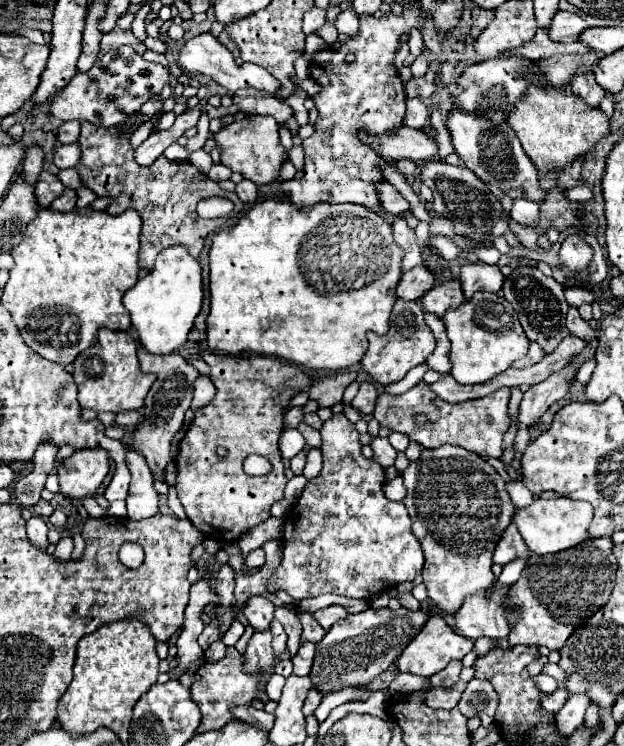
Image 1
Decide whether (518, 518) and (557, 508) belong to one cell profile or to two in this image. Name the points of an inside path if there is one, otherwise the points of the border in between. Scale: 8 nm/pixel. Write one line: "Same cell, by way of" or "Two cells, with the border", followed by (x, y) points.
Same cell, by way of (553, 520)

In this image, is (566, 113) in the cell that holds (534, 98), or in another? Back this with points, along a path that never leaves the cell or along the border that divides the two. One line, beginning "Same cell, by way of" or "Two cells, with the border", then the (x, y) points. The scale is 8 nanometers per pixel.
Same cell, by way of (550, 111)

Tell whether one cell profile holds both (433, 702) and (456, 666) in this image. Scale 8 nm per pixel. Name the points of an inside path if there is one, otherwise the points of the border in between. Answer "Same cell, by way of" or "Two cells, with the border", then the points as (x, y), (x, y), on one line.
Two cells, with the border (430, 686), (436, 688), (449, 688), (460, 682)

